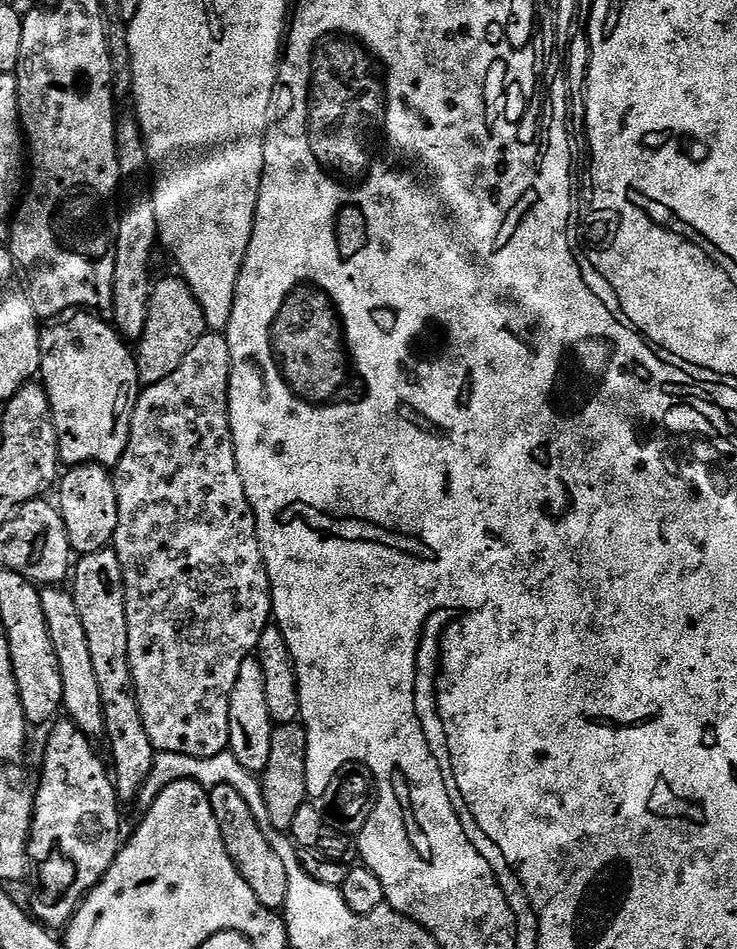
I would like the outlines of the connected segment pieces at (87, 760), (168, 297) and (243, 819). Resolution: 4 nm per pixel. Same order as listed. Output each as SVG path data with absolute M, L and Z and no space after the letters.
M64 718L51 725L52 733L44 744L44 761L40 764L40 784L35 785L36 809L32 815L32 833L28 839L28 859L40 885L32 892L30 912L49 930L63 929L72 919L85 896L104 877L122 847L120 811L116 786L110 768L96 757L93 741L77 724Z
M176 274L165 280L157 279L150 298L150 310L146 314L146 330L142 330L142 338L134 348L141 385L157 384L162 378L170 378L170 374L182 366L182 358L194 350L194 342L207 331L209 327L202 306L198 306L198 298L194 298L186 281Z
M214 786L210 789L210 810L214 810L214 818L218 822L218 830L222 830L222 842L226 842L226 854L234 862L238 874L246 878L246 886L254 890L254 898L262 902L262 906L273 910L283 909L286 902L286 866L282 858L274 854L274 846L266 842L266 834L262 834L262 826L254 818L250 806L234 786Z

